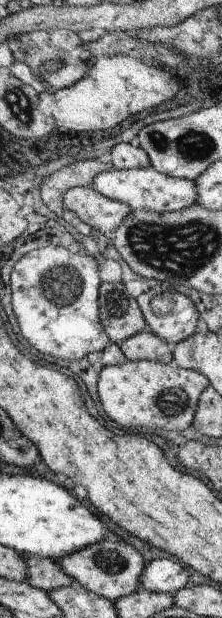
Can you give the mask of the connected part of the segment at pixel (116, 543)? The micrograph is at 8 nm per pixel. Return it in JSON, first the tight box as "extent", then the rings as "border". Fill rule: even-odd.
{"extent":[57,535,145,601],"border":[[[109,535],[103,541],[99,541],[97,545],[79,549],[57,561],[59,567],[63,569],[63,573],[73,577],[74,582],[80,587],[112,601],[129,595],[137,589],[142,589],[140,575],[145,567],[143,557],[138,549],[121,539],[115,539],[115,535]]]}

